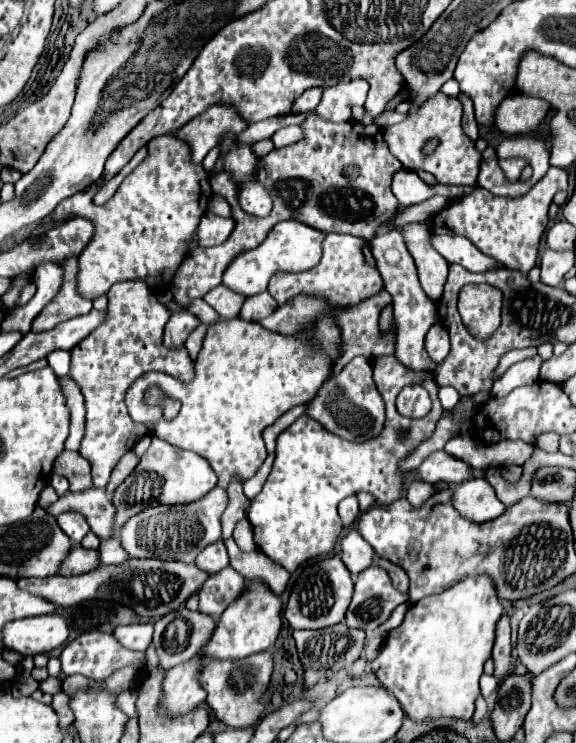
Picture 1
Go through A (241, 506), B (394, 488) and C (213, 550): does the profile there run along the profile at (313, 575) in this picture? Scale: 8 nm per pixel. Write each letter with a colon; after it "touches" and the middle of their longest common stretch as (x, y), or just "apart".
A: apart
B: touches (316, 558)
C: apart

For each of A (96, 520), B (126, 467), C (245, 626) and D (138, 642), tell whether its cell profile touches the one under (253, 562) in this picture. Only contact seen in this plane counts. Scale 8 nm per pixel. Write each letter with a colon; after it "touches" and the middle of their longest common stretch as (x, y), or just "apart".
A: apart
B: apart
C: touches (266, 586)
D: apart

